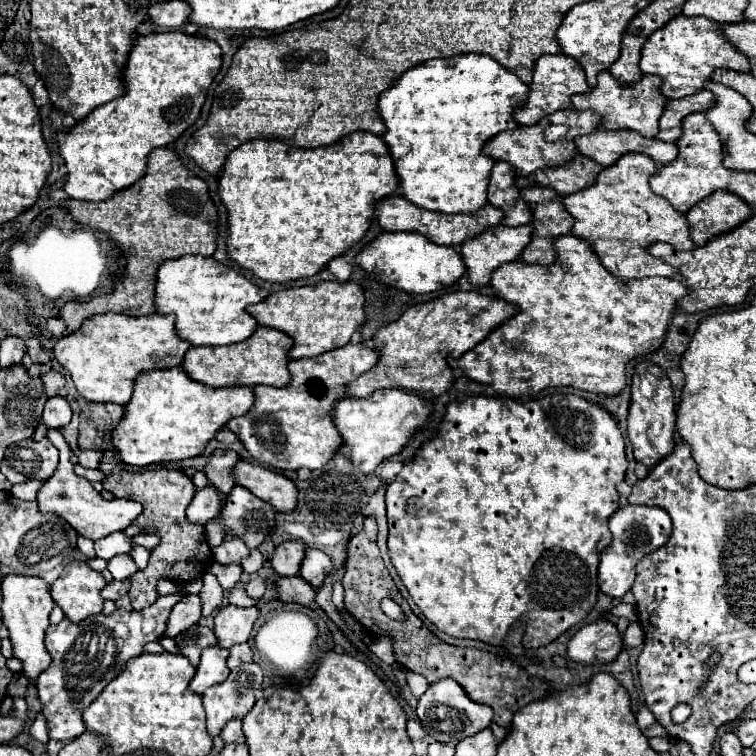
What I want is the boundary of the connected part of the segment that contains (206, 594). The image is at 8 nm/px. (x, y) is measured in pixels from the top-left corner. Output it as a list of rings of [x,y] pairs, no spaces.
[[[214,577],[206,579],[200,593],[200,599],[202,599],[202,615],[206,617],[206,615],[210,615],[214,609],[218,609],[218,607],[222,605],[223,598],[223,589],[218,585],[218,581],[216,581]]]

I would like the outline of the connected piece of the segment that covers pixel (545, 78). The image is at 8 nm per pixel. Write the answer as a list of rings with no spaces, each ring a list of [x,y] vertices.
[[[542,55],[534,63],[532,83],[528,87],[530,87],[530,91],[528,91],[526,103],[520,105],[520,107],[514,107],[514,119],[520,125],[534,125],[542,117],[550,115],[550,113],[554,113],[558,109],[570,107],[570,97],[574,93],[590,91],[590,87],[586,85],[586,77],[584,77],[582,67],[578,65],[578,61],[574,57],[566,57],[566,55]]]

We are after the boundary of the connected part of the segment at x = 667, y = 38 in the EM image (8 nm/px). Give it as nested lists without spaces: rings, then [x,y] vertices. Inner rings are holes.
[[[678,15],[670,19],[664,27],[654,31],[644,47],[642,47],[642,59],[640,59],[640,71],[646,75],[656,75],[662,79],[662,85],[658,91],[662,91],[668,99],[680,99],[686,95],[692,95],[694,91],[702,89],[702,83],[710,79],[712,71],[716,67],[722,69],[734,69],[734,71],[748,71],[748,59],[746,55],[738,53],[722,35],[720,23],[706,19],[706,17],[686,17]]]

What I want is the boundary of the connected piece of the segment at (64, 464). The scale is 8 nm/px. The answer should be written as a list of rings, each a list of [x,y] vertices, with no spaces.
[[[49,428],[46,437],[60,449],[60,465],[54,471],[54,475],[42,483],[42,487],[38,491],[36,501],[38,501],[38,509],[42,513],[54,513],[54,515],[66,519],[80,535],[90,537],[90,539],[100,539],[114,531],[124,531],[138,517],[138,513],[142,513],[142,505],[136,501],[102,499],[100,493],[96,493],[96,489],[92,487],[92,483],[88,479],[82,479],[74,473],[74,467],[70,463],[70,447],[68,447],[66,439],[60,435],[60,431]]]

